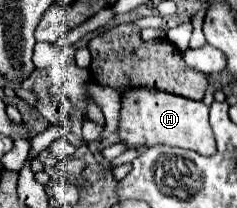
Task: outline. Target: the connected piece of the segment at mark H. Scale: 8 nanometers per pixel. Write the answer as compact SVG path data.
M132 88L122 96L118 126L120 140L134 148L168 144L212 156L216 152L216 142L212 128L208 124L208 110L210 108L204 102L186 100L182 96L160 92L156 88Z

